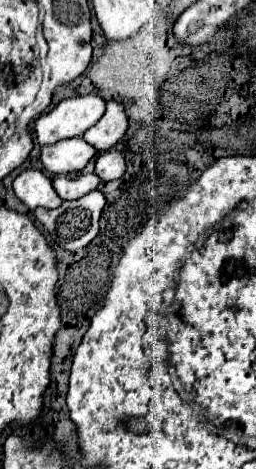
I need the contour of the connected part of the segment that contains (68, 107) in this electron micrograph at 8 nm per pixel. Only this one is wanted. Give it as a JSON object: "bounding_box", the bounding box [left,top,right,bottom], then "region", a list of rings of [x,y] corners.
{"bounding_box":[34,95,104,147],"region":[[[98,95],[62,99],[52,111],[34,121],[34,133],[42,147],[56,141],[78,137],[104,115],[104,99]]]}

